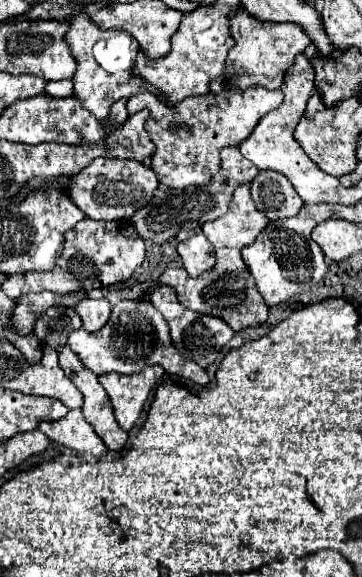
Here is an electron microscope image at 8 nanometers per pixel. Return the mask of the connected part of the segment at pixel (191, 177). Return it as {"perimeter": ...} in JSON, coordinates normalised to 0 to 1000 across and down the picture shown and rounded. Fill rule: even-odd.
{"perimeter":[[[624,151],[624,161],[569,161],[558,168],[525,168],[514,175],[497,175],[481,185],[459,185],[436,168],[420,161],[381,161],[354,172],[354,196],[370,199],[376,192],[409,189],[414,203],[403,210],[403,227],[420,237],[420,248],[431,251],[431,265],[420,269],[414,289],[436,300],[442,317],[464,317],[470,324],[508,328],[519,321],[564,321],[602,300],[602,265],[613,255],[630,251],[663,251],[713,217],[713,210],[751,189],[762,189],[779,179],[779,158],[740,158],[740,154],[680,154],[669,161],[663,154]],[[492,217],[525,220],[525,237],[503,241],[481,234],[481,224]]]}

